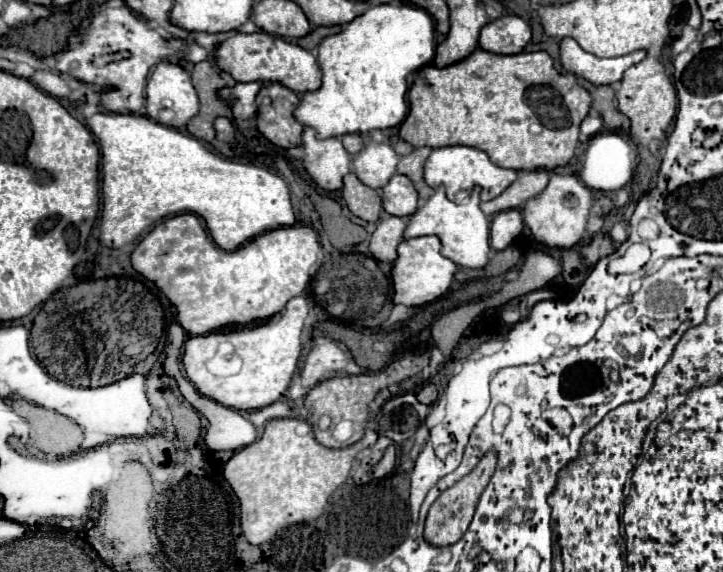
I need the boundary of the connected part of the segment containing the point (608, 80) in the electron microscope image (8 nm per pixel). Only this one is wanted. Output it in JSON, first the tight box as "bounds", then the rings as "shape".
{"bounds":[561,38,647,84],"shape":[[[573,38],[561,40],[561,64],[567,72],[589,80],[591,84],[615,84],[623,78],[623,72],[633,64],[639,64],[647,56],[645,50],[637,50],[617,58],[597,58],[585,52]]]}

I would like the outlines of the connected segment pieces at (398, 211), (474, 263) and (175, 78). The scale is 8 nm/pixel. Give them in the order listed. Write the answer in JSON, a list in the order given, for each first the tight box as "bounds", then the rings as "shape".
[{"bounds":[381,174,417,216],"shape":[[[395,174],[387,182],[387,186],[381,190],[381,198],[383,210],[391,216],[409,216],[417,210],[417,192],[413,182],[403,174]]]},{"bounds":[405,186,489,268],"shape":[[[439,186],[435,194],[419,208],[413,216],[409,226],[405,228],[405,238],[417,238],[435,234],[443,244],[443,256],[453,260],[457,266],[463,268],[483,268],[489,260],[489,218],[479,208],[479,190],[475,190],[467,202],[453,204],[445,196],[445,188]]]},{"bounds":[145,62,199,128],"shape":[[[169,62],[157,64],[157,68],[151,72],[149,82],[147,82],[145,112],[159,124],[165,124],[171,128],[185,128],[187,122],[199,112],[199,100],[197,100],[195,88],[191,84],[191,74],[179,64],[169,64]]]}]

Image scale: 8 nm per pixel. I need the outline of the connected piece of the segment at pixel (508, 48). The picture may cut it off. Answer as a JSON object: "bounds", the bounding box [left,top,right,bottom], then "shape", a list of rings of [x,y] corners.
{"bounds":[479,14,531,54],"shape":[[[509,14],[483,26],[479,46],[493,54],[519,54],[531,42],[531,28],[519,16]]]}

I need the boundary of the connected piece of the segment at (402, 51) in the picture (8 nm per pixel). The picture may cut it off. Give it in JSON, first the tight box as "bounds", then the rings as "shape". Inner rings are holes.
{"bounds":[295,4,437,138],"shape":[[[381,4],[381,6],[369,8],[365,14],[357,16],[351,24],[347,24],[339,34],[327,36],[317,46],[317,62],[323,72],[323,84],[319,90],[303,94],[295,110],[295,118],[303,126],[315,128],[319,138],[343,136],[351,132],[367,134],[371,130],[385,130],[385,128],[399,126],[407,116],[405,78],[407,74],[433,62],[435,46],[437,46],[437,40],[435,40],[433,18],[421,8],[393,6],[393,4]]]}

